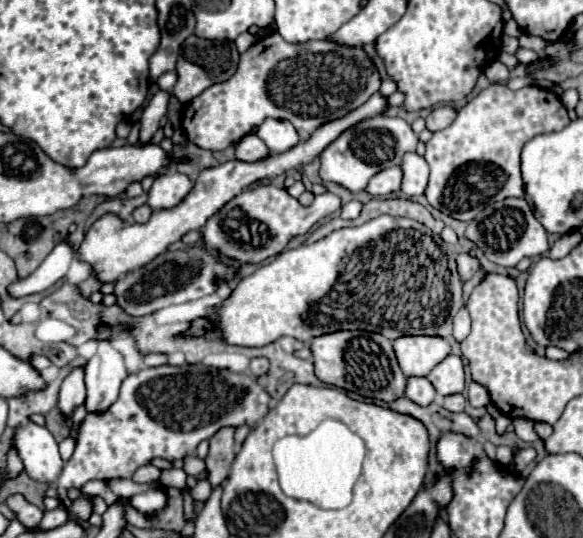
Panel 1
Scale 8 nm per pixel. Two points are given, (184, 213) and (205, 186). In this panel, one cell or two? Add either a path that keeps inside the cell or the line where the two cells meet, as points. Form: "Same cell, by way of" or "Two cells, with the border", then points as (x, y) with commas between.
Same cell, by way of (205, 205)

